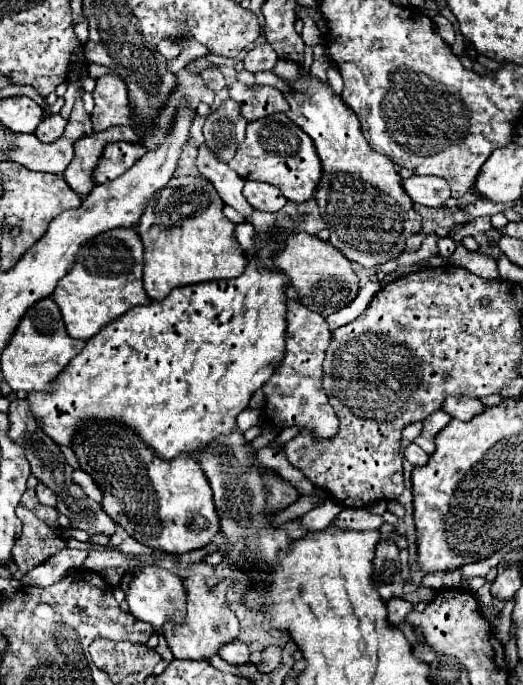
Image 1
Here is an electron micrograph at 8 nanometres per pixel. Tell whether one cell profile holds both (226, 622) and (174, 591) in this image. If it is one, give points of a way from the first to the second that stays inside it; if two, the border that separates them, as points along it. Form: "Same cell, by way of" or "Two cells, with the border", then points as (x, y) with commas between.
Two cells, with the border (163, 633), (163, 627), (167, 621), (170, 621), (173, 625), (179, 625), (179, 623), (183, 623), (183, 619), (186, 617), (187, 588), (182, 576)

